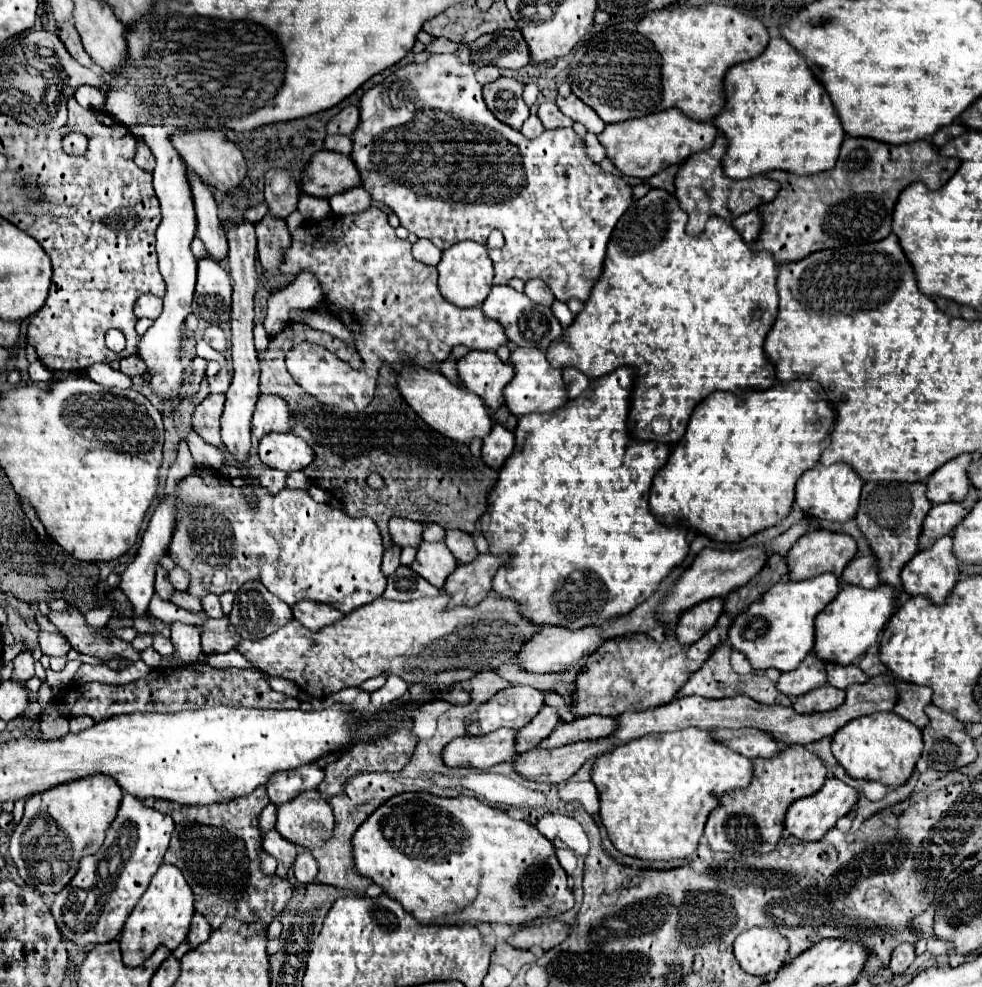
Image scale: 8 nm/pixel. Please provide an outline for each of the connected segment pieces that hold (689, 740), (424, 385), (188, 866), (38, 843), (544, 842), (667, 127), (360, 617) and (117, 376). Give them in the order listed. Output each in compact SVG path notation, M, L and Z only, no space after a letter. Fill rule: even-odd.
M688 727L688 729L680 729L680 731L672 731L672 733L652 733L652 735L644 735L636 741L630 741L628 745L624 747L616 747L614 751L608 751L604 753L602 757L596 759L594 767L592 767L592 781L600 793L600 817L602 817L602 823L604 827L608 829L608 835L614 843L614 847L624 853L624 855L630 855L630 857L640 857L640 859L680 859L680 857L688 857L696 851L698 847L698 839L702 837L702 831L704 831L704 825L706 825L706 819L710 815L710 811L720 803L720 797L732 789L742 789L742 787L748 787L750 781L752 781L752 775L754 775L754 767L752 767L752 761L736 751L732 751L728 745L724 745L724 741L718 741L712 737L712 733L704 731L704 729L696 729L696 727Z
M418 365L404 367L398 377L398 389L408 405L422 417L422 421L426 421L434 431L452 441L472 443L472 439L476 437L484 439L492 429L484 401L478 395L468 393L460 385L452 385L442 373L432 373Z
M266 787L254 789L250 795L216 803L216 805L178 805L172 801L156 799L154 807L160 811L160 803L168 805L168 813L174 819L176 827L172 833L170 847L164 855L164 863L176 865L188 885L194 891L194 909L208 917L212 929L218 929L226 917L252 921L262 919L264 925L270 925L274 915L278 915L292 897L292 887L286 881L280 881L276 875L266 877L260 871L258 845L262 835L258 831L258 815L270 803ZM188 827L218 827L218 829L188 829ZM260 893L266 899L264 911L252 911L248 895Z
M104 773L72 779L28 797L24 817L10 835L8 847L20 877L40 893L58 893L64 889L72 873L76 873L80 857L96 853L102 845L120 799L122 789Z
M400 793L392 799L388 799L384 805L380 805L352 835L352 859L354 859L354 869L356 873L372 879L378 887L382 887L382 891L396 899L404 911L412 913L412 917L416 917L416 921L420 925L444 925L444 923L464 923L464 921L486 921L486 923L508 923L508 925L522 925L528 921L534 921L538 917L548 917L548 915L560 915L564 911L568 911L574 905L574 897L572 891L566 885L566 873L560 867L556 853L554 853L554 845L550 839L546 839L534 825L528 825L526 821L518 821L508 817L502 809L484 805L482 801L478 801L476 797L466 797L466 795L458 795L458 797L438 797L432 793ZM462 911L462 919L452 919L454 913Z
M666 109L660 113L652 113L648 117L628 119L628 121L616 123L616 125L606 125L604 133L600 133L598 137L592 133L586 133L584 141L586 141L588 157L592 161L600 163L608 153L608 157L614 161L614 165L624 175L648 179L648 177L664 171L668 165L680 163L680 161L688 159L690 155L708 149L714 143L716 135L718 135L718 129L712 123L694 121L688 115L680 113L680 109Z
M444 591L438 597L414 601L378 597L318 633L290 621L264 639L242 639L236 649L264 673L290 679L308 695L326 697L380 673L394 673L406 683L422 685L462 683L480 671L512 661L522 645L540 631L540 625L520 613L520 603L496 593L476 607L450 609L448 601L450 595Z
M92 365L92 369L88 371L88 377L104 387L120 387L120 389L128 389L132 385L130 377L124 375L122 371L114 371L110 365Z

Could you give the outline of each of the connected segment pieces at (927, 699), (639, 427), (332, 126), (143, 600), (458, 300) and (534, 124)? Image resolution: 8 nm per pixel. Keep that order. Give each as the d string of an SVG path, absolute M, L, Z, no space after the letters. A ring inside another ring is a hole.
M896 681L896 687L900 697L894 707L894 713L924 729L928 725L928 715L924 713L924 709L932 703L932 689L906 681Z
M650 189L648 195L644 195L642 199L634 201L630 205L630 209L620 217L616 231L612 231L612 239L608 243L608 253L606 253L606 265L604 265L604 273L600 275L600 279L594 285L594 291L590 295L590 299L586 301L584 309L576 315L574 325L564 329L562 335L548 347L546 357L550 363L554 363L556 367L576 367L580 369L584 375L588 377L600 377L606 375L622 365L636 365L636 381L634 381L634 393L632 393L632 401L630 401L630 415L628 415L628 431L636 437L636 439L654 439L654 441L662 441L668 445L678 443L684 437L688 419L694 411L694 407L708 397L714 391L732 391L732 393L740 393L746 391L746 387L752 389L770 389L776 383L776 373L774 373L774 365L772 361L766 357L764 351L764 339L766 333L770 331L776 313L778 313L778 291L776 291L776 277L778 277L778 265L772 257L770 251L752 251L752 245L746 243L742 239L742 235L732 227L730 221L722 219L722 217L712 217L712 221L708 221L704 233L690 237L686 233L686 223L688 223L688 213L680 207L680 203L676 201L676 195L664 191L664 189ZM656 417L668 417L670 419L670 431L666 435L654 435L650 421L654 421Z
M350 105L342 109L336 117L330 119L326 125L328 133L340 133L340 135L352 135L360 123L360 109L356 105Z
M170 493L164 501L158 503L158 507L154 509L154 515L148 523L148 529L142 537L142 543L138 547L138 553L136 553L136 559L132 561L132 565L128 565L122 573L122 581L120 581L120 589L124 591L124 595L128 597L128 600L132 605L134 605L134 629L138 633L154 633L154 643L152 647L160 653L160 655L166 655L170 657L174 653L174 647L170 643L170 639L164 639L158 635L158 631L152 627L150 620L147 617L148 606L152 595L155 593L154 583L155 583L155 573L156 565L158 565L158 557L166 555L166 549L172 541L172 533L174 533L174 527L176 527L176 505L178 505L178 495L176 493Z
M462 241L442 253L442 261L438 263L438 275L440 275L438 285L444 299L448 299L456 307L478 307L484 303L484 299L492 289L494 267L486 253L486 247L474 241Z
M532 113L526 121L524 121L524 125L522 125L522 129L520 129L526 137L530 137L530 139L534 139L534 137L538 137L542 131L544 131L544 127L542 127L542 123L540 123L540 119L538 119L538 115L536 113Z

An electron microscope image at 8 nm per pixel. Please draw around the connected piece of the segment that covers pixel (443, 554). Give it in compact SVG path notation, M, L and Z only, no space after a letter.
M422 541L418 547L418 555L410 567L418 575L422 575L428 583L442 589L446 577L456 569L456 565L458 565L458 561L456 561L456 557L452 557L452 553L444 541L438 541L438 543Z

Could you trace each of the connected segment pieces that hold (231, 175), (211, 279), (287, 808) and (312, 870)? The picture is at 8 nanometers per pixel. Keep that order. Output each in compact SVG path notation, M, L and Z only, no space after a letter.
M198 129L198 131L176 131L170 135L172 145L176 147L176 151L180 153L182 161L190 167L196 169L196 173L200 173L200 177L204 177L204 181L208 181L208 185L220 189L220 191L228 191L232 187L236 187L246 173L246 161L240 153L240 149L226 139L226 135L220 129Z
M198 261L198 283L194 293L192 313L202 317L206 323L220 325L230 321L232 311L232 283L230 275L214 261Z
M318 791L300 793L296 799L278 805L274 827L284 839L306 849L322 847L334 829L332 807Z
M302 851L296 861L294 861L294 877L298 883L312 883L318 875L318 865L316 865L316 859L308 853L308 851Z

